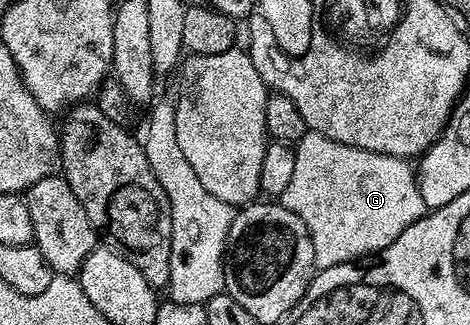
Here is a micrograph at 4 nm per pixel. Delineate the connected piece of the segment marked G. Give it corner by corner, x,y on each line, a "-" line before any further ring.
309,130
306,136
309,138
309,222
306,226
315,246
318,269
372,257
391,246
407,226
426,215
418,173
408,159
347,146
319,132

